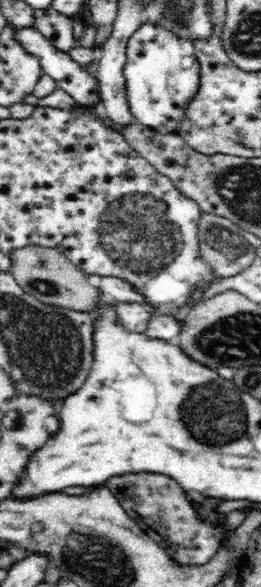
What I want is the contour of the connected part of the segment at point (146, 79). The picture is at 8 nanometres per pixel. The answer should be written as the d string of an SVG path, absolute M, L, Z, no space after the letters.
M144 18L128 39L123 75L127 101L138 123L163 136L176 133L177 124L185 114L182 109L187 109L189 101L196 95L200 79L200 65L193 42Z

